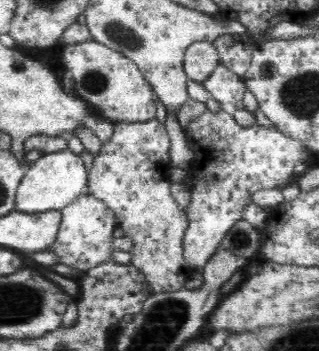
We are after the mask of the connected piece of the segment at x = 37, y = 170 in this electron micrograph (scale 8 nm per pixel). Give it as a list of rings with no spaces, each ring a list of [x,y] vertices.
[[[72,150],[43,154],[29,167],[20,186],[16,190],[16,210],[21,213],[47,213],[48,210],[60,210],[74,202],[86,192],[89,173],[84,167],[80,155]]]

